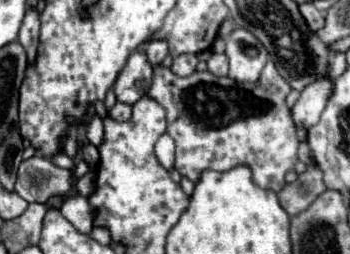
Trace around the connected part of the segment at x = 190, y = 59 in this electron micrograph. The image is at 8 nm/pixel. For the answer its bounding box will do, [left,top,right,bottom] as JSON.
[171,55,197,75]

